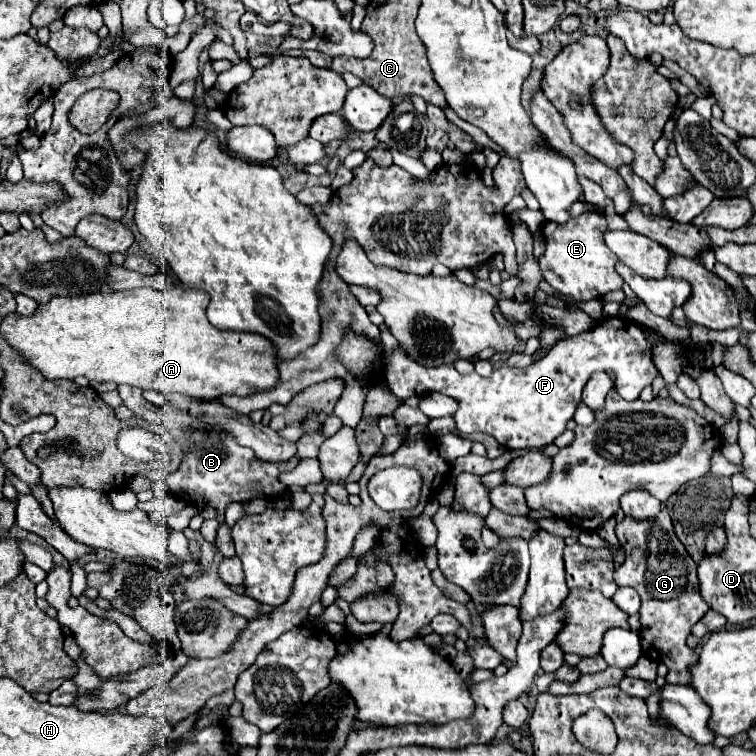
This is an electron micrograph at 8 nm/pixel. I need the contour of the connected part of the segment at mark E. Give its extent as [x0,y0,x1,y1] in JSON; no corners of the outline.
[540,214,624,300]

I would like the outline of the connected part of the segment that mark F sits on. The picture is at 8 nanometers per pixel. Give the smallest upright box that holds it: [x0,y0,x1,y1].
[386,318,662,448]

